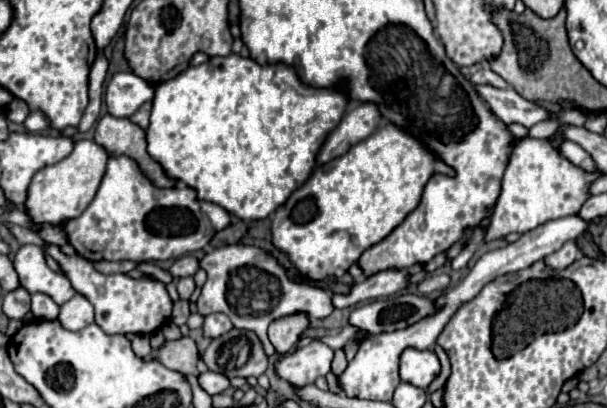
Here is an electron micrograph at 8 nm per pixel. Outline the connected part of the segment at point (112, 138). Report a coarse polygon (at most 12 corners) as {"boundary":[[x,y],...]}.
{"boundary":[[102,116],[94,142],[132,158],[158,188],[176,180],[146,154],[146,134],[128,118]]}

